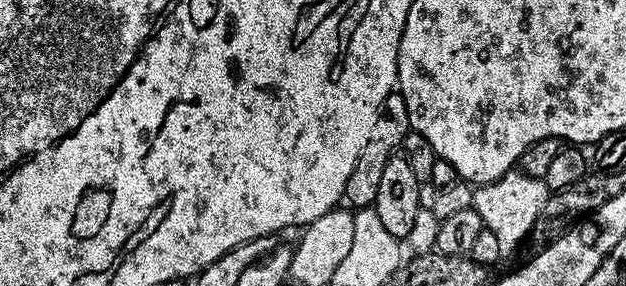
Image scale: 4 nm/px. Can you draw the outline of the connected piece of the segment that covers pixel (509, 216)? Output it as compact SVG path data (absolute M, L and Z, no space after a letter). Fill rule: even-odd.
M511 170L503 174L498 180L493 180L490 184L477 185L473 191L474 199L472 207L480 214L484 228L496 236L500 256L507 258L507 256L512 255L521 246L522 239L525 236L527 239L534 231L536 214L540 214L540 206L544 206L548 195L545 179L537 180L531 176L524 175L521 170Z

